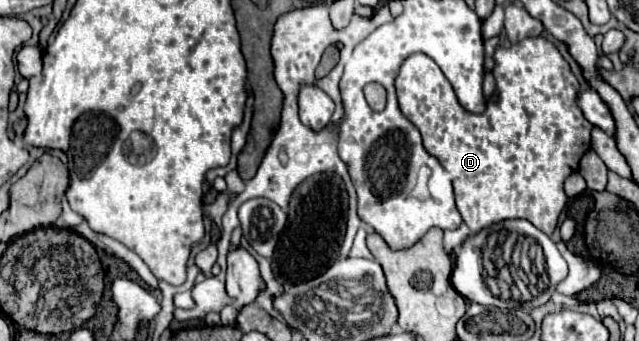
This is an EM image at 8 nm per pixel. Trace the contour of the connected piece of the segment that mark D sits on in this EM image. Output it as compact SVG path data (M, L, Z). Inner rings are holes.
M528 37L508 49L498 47L494 59L496 67L492 73L496 79L496 101L488 103L486 111L480 115L462 109L450 81L444 77L440 67L422 53L410 55L400 67L396 77L398 103L402 113L420 129L426 151L438 157L442 167L454 177L456 205L472 233L498 221L526 219L546 235L552 235L568 201L564 179L578 171L582 155L590 149L590 131L594 125L590 125L578 107L578 79L558 47L548 39Z

